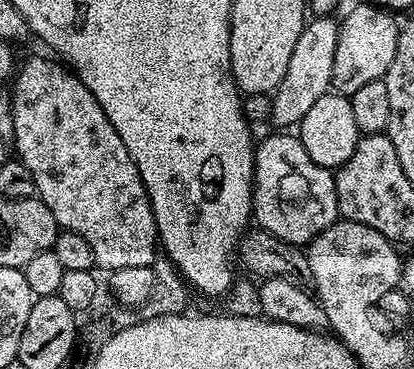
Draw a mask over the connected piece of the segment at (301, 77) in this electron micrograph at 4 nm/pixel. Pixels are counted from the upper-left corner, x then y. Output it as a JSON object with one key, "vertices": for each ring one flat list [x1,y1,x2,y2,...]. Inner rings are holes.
{"vertices":[[318,16,309,19,304,25,302,34,298,34,298,42,294,42,294,54,290,54,290,62,286,66,286,75,278,82,275,92,271,93,271,123,276,123,280,130,288,130,298,126,302,118,306,118,310,106,318,102,330,91,332,71,334,70,334,50,338,46,339,23,332,16]]}

